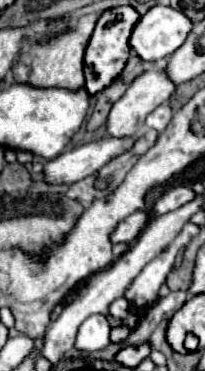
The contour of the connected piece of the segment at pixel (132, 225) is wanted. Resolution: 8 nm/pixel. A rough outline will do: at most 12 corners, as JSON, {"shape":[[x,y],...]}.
{"shape":[[148,212],[122,220],[110,242],[134,242],[148,222]]}

